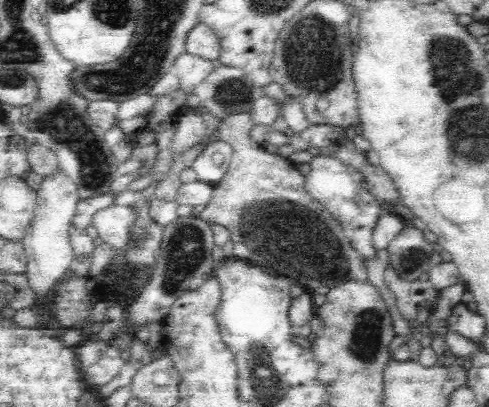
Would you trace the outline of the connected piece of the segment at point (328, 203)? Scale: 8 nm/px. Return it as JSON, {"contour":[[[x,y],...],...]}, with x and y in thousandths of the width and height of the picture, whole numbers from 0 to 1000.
{"contour":[[[661,378],[640,386],[634,410],[632,425],[622,432],[624,467],[693,543],[718,602],[742,634],[769,634],[771,619],[757,590],[765,550],[785,518],[779,516],[785,501],[755,472],[746,435],[703,398]]]}

